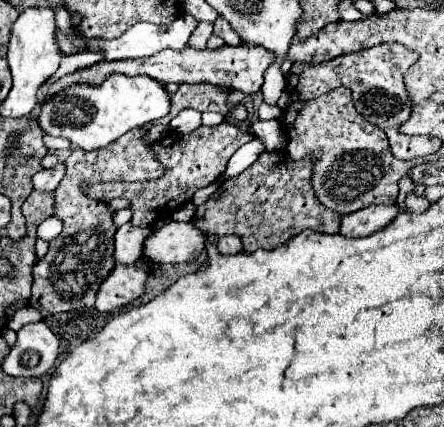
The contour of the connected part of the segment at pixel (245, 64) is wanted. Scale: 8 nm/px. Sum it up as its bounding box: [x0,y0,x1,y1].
[45,44,275,98]

